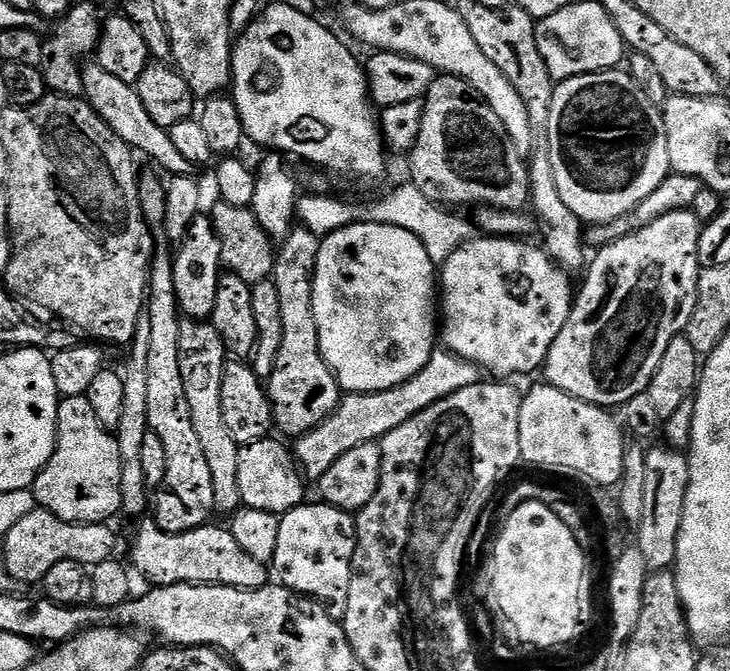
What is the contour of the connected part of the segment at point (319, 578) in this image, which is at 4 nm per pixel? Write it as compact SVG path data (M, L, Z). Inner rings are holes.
M305 502L299 508L290 510L280 517L278 530L278 550L274 550L274 558L270 565L283 587L292 592L299 592L305 598L311 598L332 610L342 610L346 606L346 598L350 594L350 574L352 559L356 549L356 521L341 508L331 508L323 502Z

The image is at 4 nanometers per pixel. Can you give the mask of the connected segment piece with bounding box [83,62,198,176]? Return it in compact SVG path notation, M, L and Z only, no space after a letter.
M89 64L89 68L87 65L83 69L83 99L88 101L90 107L98 114L98 118L102 118L106 126L110 126L110 130L114 130L114 134L118 134L118 138L122 138L122 142L126 142L129 148L137 153L145 152L156 164L164 164L165 173L173 176L196 176L197 165L186 162L182 154L178 154L170 147L168 129L158 126L158 122L154 122L154 118L146 114L146 106L142 106L142 98L138 98L135 87L114 78L114 74L106 74L106 70L102 70L100 64Z

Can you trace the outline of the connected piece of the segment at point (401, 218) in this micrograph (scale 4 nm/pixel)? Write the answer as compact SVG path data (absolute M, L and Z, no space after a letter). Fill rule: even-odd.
M404 182L401 188L393 190L389 196L376 200L373 204L343 204L332 196L304 196L296 202L296 214L299 223L318 237L326 237L332 232L349 228L351 224L389 224L410 230L426 246L426 254L430 254L432 263L442 266L454 250L467 244L474 236L474 224L471 219L463 220L463 215L434 203L422 190L418 190L411 182Z

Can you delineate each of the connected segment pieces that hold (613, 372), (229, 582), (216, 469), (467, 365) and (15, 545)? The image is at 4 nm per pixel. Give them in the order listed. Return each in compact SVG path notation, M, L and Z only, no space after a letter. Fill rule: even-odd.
M691 210L671 212L654 222L650 222L650 226L630 233L626 238L618 238L612 244L603 245L597 251L600 253L593 260L591 257L590 263L583 273L583 276L585 275L584 285L581 288L579 285L578 291L575 293L570 318L566 318L566 326L562 326L562 334L558 334L558 338L554 338L554 346L550 346L548 356L544 359L543 379L558 390L562 390L579 400L584 400L587 404L599 404L605 410L615 409L615 404L616 407L623 406L624 403L637 396L638 393L647 392L648 383L654 378L654 370L658 370L658 362L662 362L662 354L666 354L666 346L670 346L673 338L685 331L697 306L701 267L696 255L698 254L698 238L700 237L701 227L701 220Z
M148 522L137 530L132 540L131 567L137 573L140 571L152 586L221 584L246 590L269 587L269 565L258 562L258 558L250 558L250 554L246 554L246 550L234 542L227 527L212 527L195 528L189 532L164 532L155 522Z
M181 319L180 322L180 365L182 366L182 386L186 386L186 402L190 402L190 418L194 421L194 431L198 433L198 442L206 454L206 462L210 466L210 479L214 482L214 509L217 513L231 514L241 508L238 494L238 454L241 445L230 434L226 421L222 419L222 378L224 368L230 357L224 350L224 343L208 320Z
M447 350L433 351L430 362L422 366L417 376L412 376L393 388L381 392L357 392L341 399L332 415L327 416L318 427L310 429L299 437L294 444L294 455L309 481L319 482L322 474L346 454L346 450L354 450L354 446L375 444L383 440L390 430L398 430L402 422L410 422L422 410L434 406L442 398L454 394L458 390L466 390L466 386L481 383L482 372L469 360Z
M36 507L26 518L18 518L2 542L2 554L6 558L6 570L13 581L39 585L46 570L57 562L82 562L89 566L113 559L116 536L108 524L71 524L62 522L45 508Z

